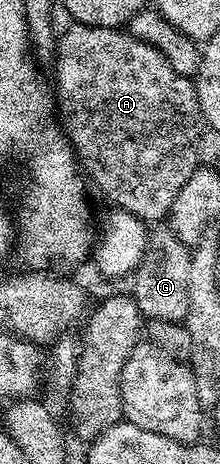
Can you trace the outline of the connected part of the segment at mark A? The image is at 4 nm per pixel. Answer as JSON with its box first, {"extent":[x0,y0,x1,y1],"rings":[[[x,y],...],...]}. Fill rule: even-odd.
{"extent":[53,22,201,224],"rings":[[[75,22],[66,32],[58,35],[53,59],[54,66],[53,86],[57,91],[57,118],[62,125],[63,133],[67,135],[68,142],[71,143],[82,173],[90,181],[91,178],[95,181],[96,188],[111,201],[112,207],[137,216],[144,224],[155,224],[151,222],[157,221],[158,218],[166,219],[171,213],[173,200],[177,200],[177,192],[185,188],[185,180],[189,180],[189,176],[193,176],[193,172],[201,164],[201,158],[199,158],[201,115],[194,81],[190,78],[182,78],[173,68],[173,64],[165,60],[161,51],[153,48],[153,44],[145,44],[145,40],[137,40],[126,29],[114,26],[86,26],[80,22]]]}

